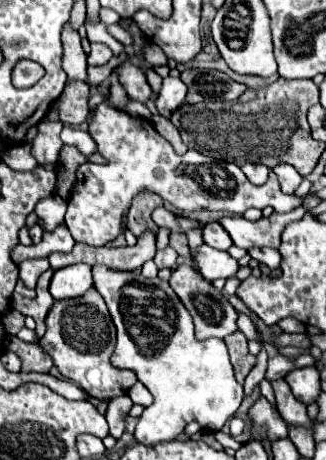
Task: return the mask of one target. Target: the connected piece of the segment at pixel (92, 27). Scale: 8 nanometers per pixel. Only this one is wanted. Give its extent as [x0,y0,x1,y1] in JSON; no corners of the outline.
[85,19,124,56]

